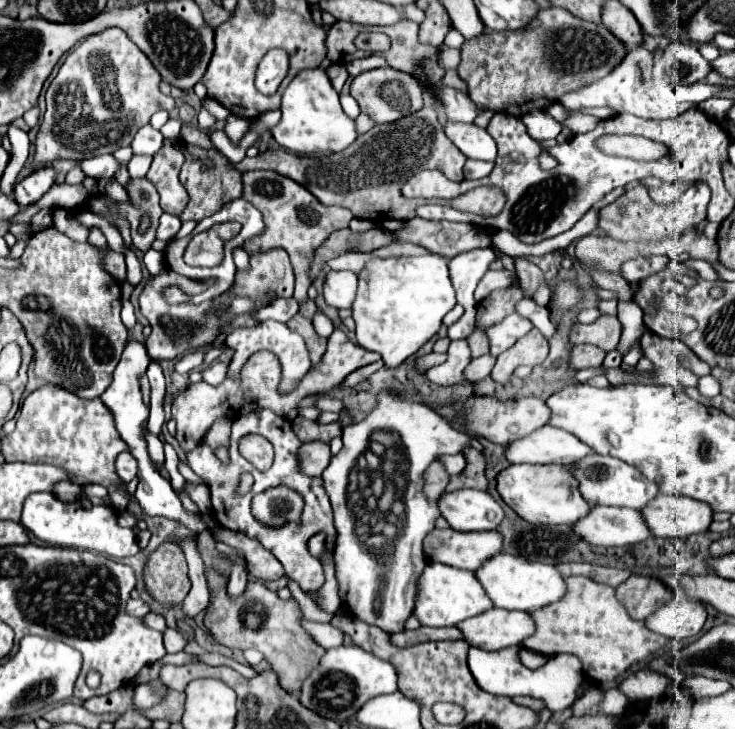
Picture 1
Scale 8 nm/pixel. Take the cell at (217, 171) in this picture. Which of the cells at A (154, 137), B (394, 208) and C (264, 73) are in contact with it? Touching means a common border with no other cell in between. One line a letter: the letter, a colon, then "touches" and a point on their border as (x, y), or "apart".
A: apart
B: touches (236, 169)
C: apart

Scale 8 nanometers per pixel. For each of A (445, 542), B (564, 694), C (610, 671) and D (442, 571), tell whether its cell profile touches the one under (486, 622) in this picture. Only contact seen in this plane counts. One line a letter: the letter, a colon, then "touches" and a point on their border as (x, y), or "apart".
A: apart
B: touches (492, 650)
C: touches (534, 632)
D: touches (475, 616)

